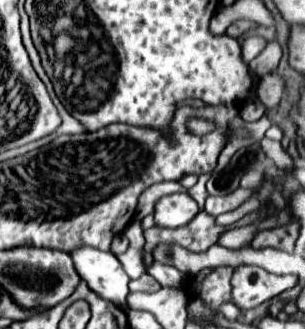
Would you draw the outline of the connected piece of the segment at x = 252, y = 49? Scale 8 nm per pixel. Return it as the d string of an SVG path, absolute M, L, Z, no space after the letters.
M250 34L242 40L242 60L246 64L250 64L262 50L266 48L266 38L262 36L256 36L256 34Z

